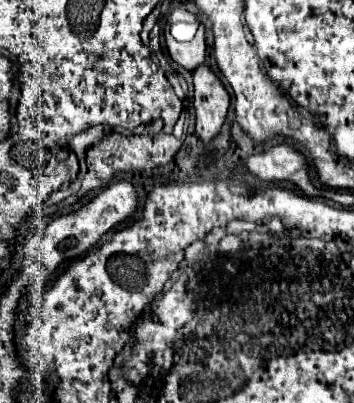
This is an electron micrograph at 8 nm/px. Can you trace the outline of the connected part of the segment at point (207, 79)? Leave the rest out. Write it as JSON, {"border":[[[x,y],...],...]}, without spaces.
{"border":[[[200,66],[194,72],[194,110],[196,136],[208,144],[222,128],[230,106],[230,96],[220,78],[208,68]]]}

